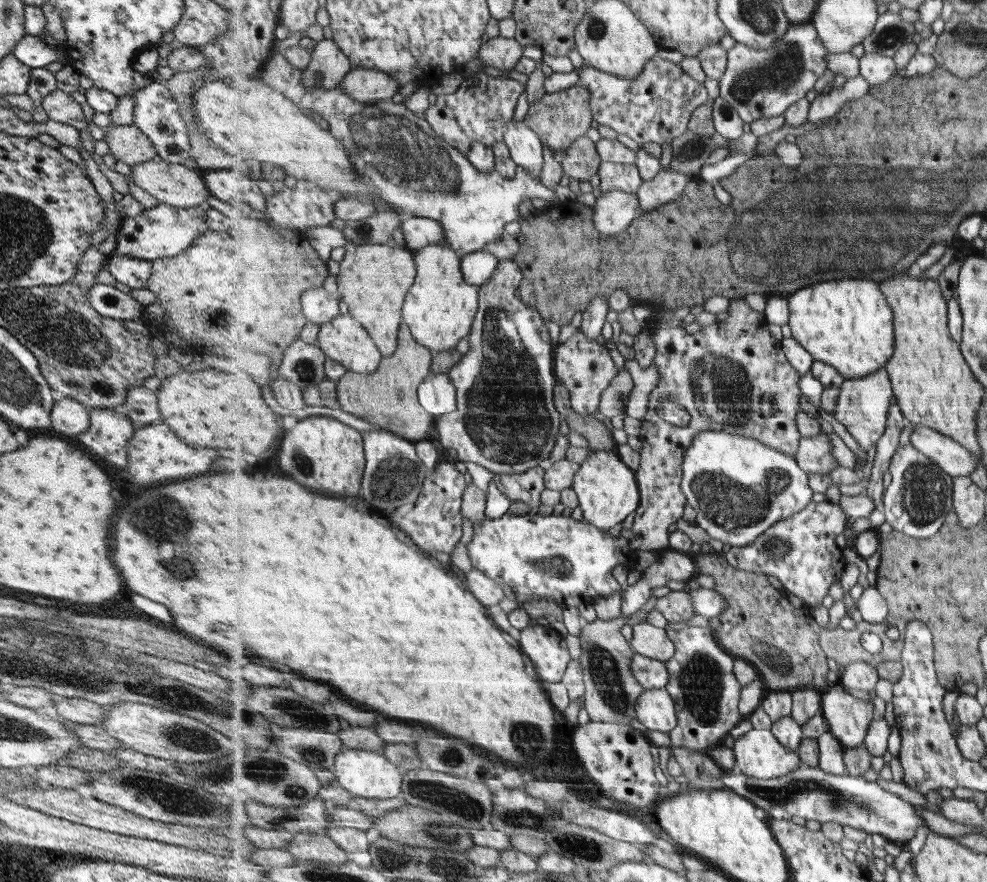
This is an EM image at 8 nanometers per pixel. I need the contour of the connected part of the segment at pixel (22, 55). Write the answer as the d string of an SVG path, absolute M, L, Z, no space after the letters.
M23 35L10 52L19 62L30 69L45 68L63 54L62 46L47 45L42 35Z

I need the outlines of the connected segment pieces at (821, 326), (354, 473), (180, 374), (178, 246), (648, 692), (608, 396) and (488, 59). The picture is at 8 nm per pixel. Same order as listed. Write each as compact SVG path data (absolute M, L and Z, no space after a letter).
M843 279L807 286L788 295L790 302L790 328L794 337L813 356L837 368L847 379L869 377L886 368L893 358L896 345L894 310L875 279Z
M307 417L298 421L281 443L279 467L303 486L311 486L329 494L355 496L361 490L361 480L366 470L363 432L332 417Z
M178 370L161 380L159 389L154 392L157 408L163 423L167 424L185 444L211 446L211 448L229 448L229 450L247 450L249 454L263 454L269 450L273 440L279 434L279 416L267 406L261 396L261 386L249 378L235 378L235 374L225 374L217 370L185 372Z
M157 203L137 216L122 218L116 229L116 245L110 256L121 255L144 261L172 257L185 250L195 238L209 230L204 221L205 205L189 208Z
M666 688L645 689L637 699L636 711L647 729L670 733L678 725L676 702Z
M626 367L619 369L619 374L612 378L611 386L603 392L598 416L615 418L615 416L621 416L621 414L628 414L628 402L633 388L632 374Z
M501 35L485 41L478 58L491 71L496 73L510 71L515 69L516 64L523 58L523 47L516 37L505 38Z

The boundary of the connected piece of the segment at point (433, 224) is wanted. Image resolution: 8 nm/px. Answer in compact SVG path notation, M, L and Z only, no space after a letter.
M408 216L402 221L401 230L407 248L413 252L436 244L446 237L444 226L430 218Z

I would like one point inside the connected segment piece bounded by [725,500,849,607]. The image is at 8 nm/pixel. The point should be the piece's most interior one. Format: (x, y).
(801, 552)

